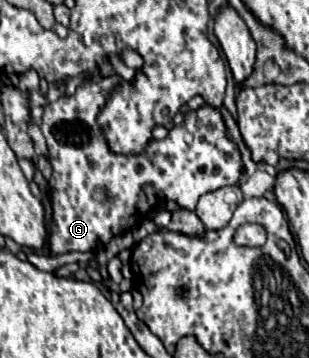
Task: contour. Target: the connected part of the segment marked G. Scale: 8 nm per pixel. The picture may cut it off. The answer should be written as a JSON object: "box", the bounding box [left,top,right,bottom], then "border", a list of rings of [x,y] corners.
{"box":[42,76,242,254],"border":[[[116,76],[104,78],[100,84],[86,82],[70,98],[58,98],[48,104],[42,114],[42,132],[48,142],[48,160],[52,164],[52,178],[48,182],[52,198],[52,234],[50,250],[52,254],[64,252],[88,252],[100,250],[114,236],[120,236],[126,230],[132,230],[142,222],[156,206],[166,200],[178,202],[182,208],[196,208],[200,196],[214,192],[218,188],[238,184],[242,174],[242,160],[236,144],[226,136],[222,116],[216,108],[204,106],[184,116],[182,126],[170,130],[164,140],[152,140],[140,156],[120,156],[108,150],[104,136],[98,130],[96,114],[106,104],[108,92],[118,84]]]}

